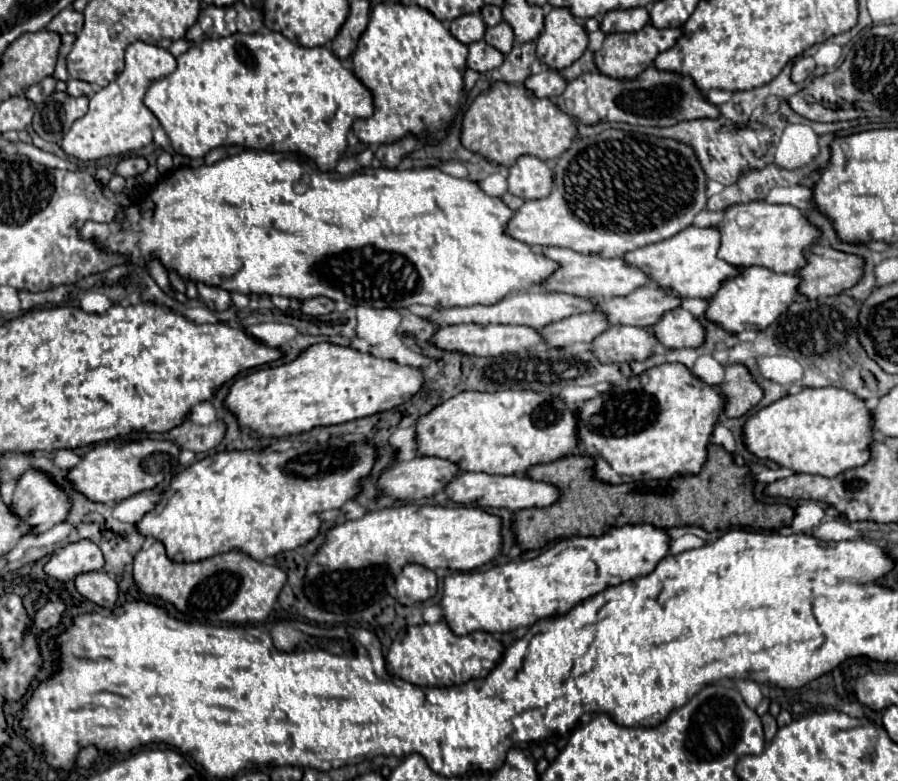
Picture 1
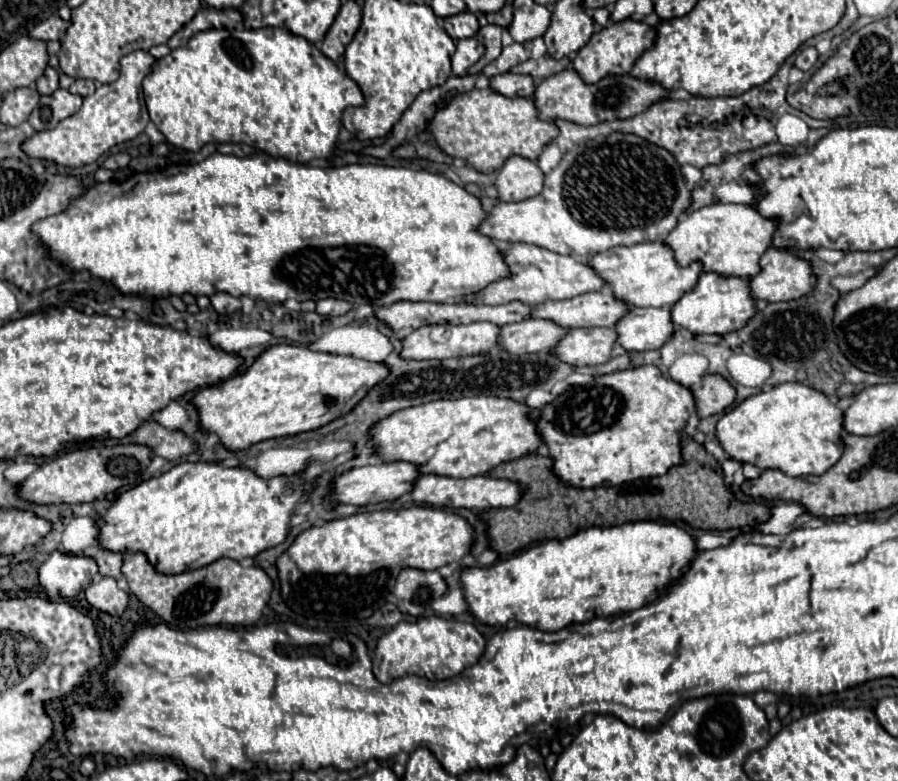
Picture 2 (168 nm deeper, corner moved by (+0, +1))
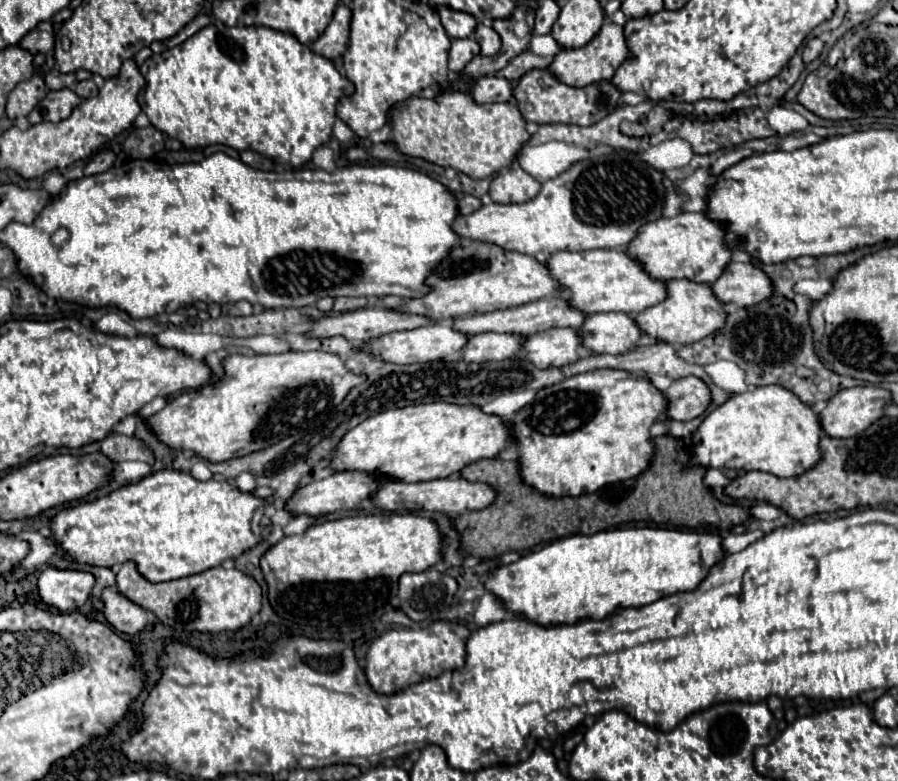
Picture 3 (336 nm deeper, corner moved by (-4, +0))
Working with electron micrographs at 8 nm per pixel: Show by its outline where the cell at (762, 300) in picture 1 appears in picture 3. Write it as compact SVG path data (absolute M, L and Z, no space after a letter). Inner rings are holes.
M674 279L674 281L668 281L666 301L638 313L636 323L646 335L656 337L664 343L688 345L712 335L714 331L726 325L726 305L718 301L718 297L714 297L714 291L710 285L696 283L690 279Z

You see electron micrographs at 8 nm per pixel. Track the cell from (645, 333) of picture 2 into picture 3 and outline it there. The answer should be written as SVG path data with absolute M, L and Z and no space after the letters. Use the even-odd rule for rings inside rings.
M592 313L580 327L584 347L596 353L628 353L644 335L628 313Z

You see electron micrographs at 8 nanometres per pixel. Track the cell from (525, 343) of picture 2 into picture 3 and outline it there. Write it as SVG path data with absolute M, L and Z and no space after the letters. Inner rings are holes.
M478 333L464 347L462 361L502 361L518 355L524 347L524 335Z

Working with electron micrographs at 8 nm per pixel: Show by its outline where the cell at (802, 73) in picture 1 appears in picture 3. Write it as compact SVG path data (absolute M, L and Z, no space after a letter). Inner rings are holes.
M810 39L808 43L806 43L806 47L804 47L804 51L802 51L802 59L804 59L804 63L808 65L808 63L812 63L820 53L822 53L822 47L824 47L824 43L820 41L820 39Z

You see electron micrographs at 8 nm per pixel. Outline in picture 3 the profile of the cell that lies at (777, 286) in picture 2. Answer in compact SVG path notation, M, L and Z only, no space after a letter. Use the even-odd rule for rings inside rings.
M732 261L722 277L712 285L722 303L736 303L740 307L758 305L774 295L774 283L754 263Z

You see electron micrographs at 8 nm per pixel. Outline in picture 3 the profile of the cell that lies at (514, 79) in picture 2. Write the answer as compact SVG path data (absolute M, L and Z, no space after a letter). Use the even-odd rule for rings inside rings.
M482 77L472 87L474 99L482 103L498 103L498 101L514 101L514 83L502 77Z

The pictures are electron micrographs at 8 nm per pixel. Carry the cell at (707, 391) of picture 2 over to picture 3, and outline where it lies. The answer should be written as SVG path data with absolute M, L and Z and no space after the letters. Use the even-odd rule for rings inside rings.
M682 377L672 383L668 391L664 391L668 399L666 417L678 421L692 421L700 417L712 403L712 395L708 385L698 377Z

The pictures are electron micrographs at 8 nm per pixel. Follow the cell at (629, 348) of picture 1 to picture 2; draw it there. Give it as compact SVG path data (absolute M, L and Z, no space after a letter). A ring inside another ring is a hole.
M576 328L568 330L566 336L558 340L552 354L566 364L594 366L608 362L614 346L616 332L612 328Z

